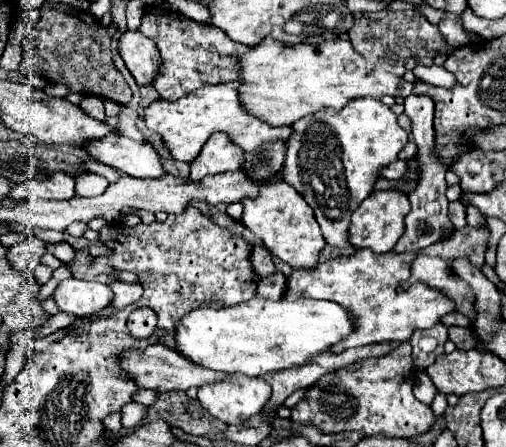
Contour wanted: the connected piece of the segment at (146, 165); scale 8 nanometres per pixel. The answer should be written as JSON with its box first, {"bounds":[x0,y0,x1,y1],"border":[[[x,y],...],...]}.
{"bounds":[83,134,165,178],"border":[[[107,134],[103,138],[89,140],[85,142],[83,150],[89,156],[93,156],[97,162],[123,170],[125,174],[135,178],[165,176],[165,170],[161,170],[157,152],[149,144],[135,142],[119,134]]]}

